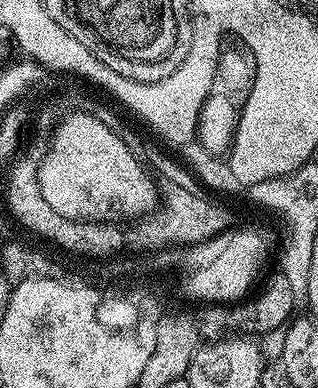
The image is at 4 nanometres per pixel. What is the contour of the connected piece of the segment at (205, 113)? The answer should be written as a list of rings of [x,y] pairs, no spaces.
[[[223,29],[223,33],[219,33],[219,45],[215,48],[215,70],[211,72],[211,82],[207,84],[207,93],[203,93],[203,101],[199,101],[191,133],[193,129],[199,129],[199,119],[215,119],[215,125],[233,125],[235,145],[239,145],[243,113],[247,113],[247,105],[251,105],[255,85],[259,85],[259,53],[251,49],[251,44],[242,35]]]

